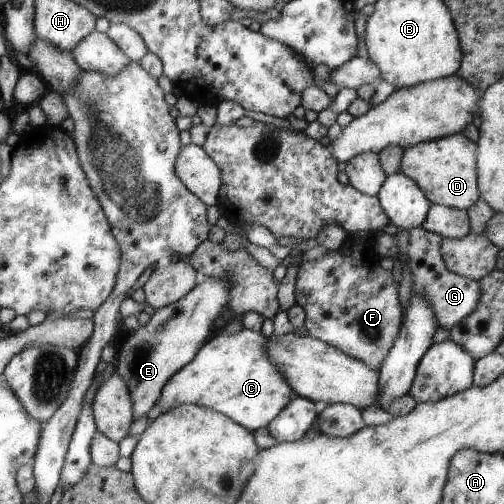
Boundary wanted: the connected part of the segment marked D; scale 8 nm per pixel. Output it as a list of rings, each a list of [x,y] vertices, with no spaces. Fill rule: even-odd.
[[[463,133],[409,147],[403,155],[401,172],[416,180],[433,205],[469,210],[482,198],[478,176],[478,144]]]

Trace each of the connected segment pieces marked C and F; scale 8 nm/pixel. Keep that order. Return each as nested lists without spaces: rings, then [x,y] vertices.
[[[247,328],[238,333],[217,331],[205,346],[201,347],[195,358],[173,375],[173,378],[164,386],[159,402],[161,410],[168,411],[177,405],[184,404],[201,405],[227,415],[253,432],[263,426],[267,427],[292,402],[293,396],[296,396],[296,392],[276,362],[268,356],[269,342],[271,342],[271,336],[267,337],[261,331],[256,332]]]
[[[358,234],[347,237],[351,241],[341,250],[300,266],[297,302],[307,310],[307,330],[313,338],[381,371],[404,323],[399,284],[395,284],[392,271],[383,270],[382,258],[370,246],[372,239],[361,239]]]

